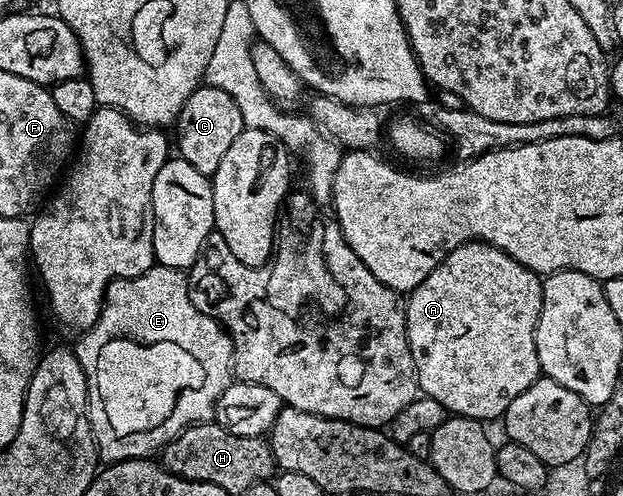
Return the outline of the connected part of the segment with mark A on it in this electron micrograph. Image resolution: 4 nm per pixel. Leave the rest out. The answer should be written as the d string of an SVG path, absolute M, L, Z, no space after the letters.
M470 242L451 250L451 254L442 258L439 266L435 270L431 270L431 274L427 274L427 278L423 278L423 282L419 282L419 286L408 293L403 307L405 309L405 333L409 339L411 358L415 362L418 389L424 395L435 398L437 402L442 403L450 415L490 422L489 420L500 421L505 415L507 406L511 406L511 402L515 402L515 398L519 398L519 394L523 394L523 390L527 390L527 386L534 384L542 375L539 354L537 353L537 323L543 302L543 294L541 293L543 280L538 273L528 268L521 260L516 260L514 256L504 252L502 248L498 248L496 243L485 243Z

